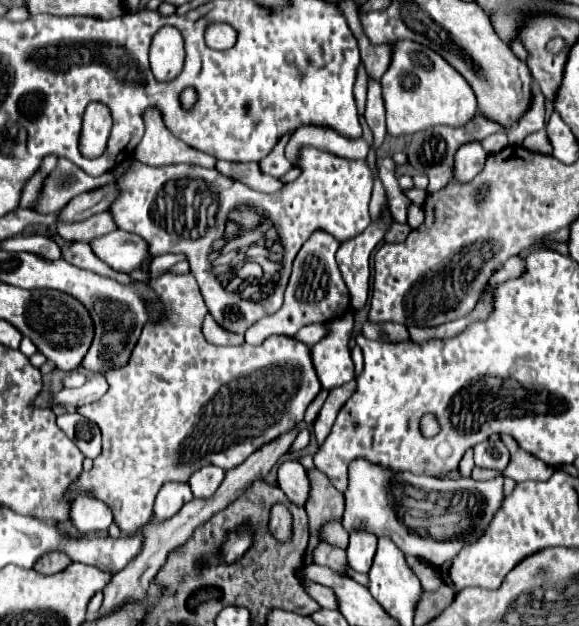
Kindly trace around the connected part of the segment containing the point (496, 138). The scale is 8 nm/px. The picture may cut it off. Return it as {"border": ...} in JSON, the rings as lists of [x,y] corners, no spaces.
{"border":[[[499,132],[499,134],[493,134],[493,136],[487,136],[487,140],[481,142],[485,152],[491,154],[491,152],[499,152],[507,146],[507,134],[505,132]]]}

